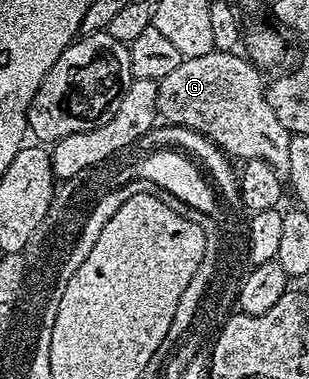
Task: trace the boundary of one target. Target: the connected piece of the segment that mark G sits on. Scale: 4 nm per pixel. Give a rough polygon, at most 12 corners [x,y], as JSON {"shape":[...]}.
{"shape":[[237,51],[183,58],[158,114],[290,174],[291,132]]}

